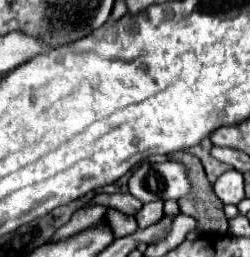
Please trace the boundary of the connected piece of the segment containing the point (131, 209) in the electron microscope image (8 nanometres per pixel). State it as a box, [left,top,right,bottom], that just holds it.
[89,193,143,216]

